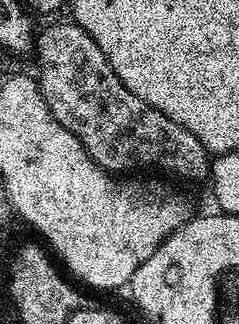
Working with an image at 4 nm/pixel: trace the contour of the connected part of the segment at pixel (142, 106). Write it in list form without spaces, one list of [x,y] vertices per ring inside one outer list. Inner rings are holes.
[[[65,20],[48,26],[34,38],[34,59],[40,65],[38,81],[54,120],[62,124],[86,148],[103,170],[113,176],[123,170],[161,170],[172,178],[200,182],[209,177],[210,155],[182,124],[174,124],[146,100],[138,100],[130,88],[118,80],[110,60],[77,22]]]

